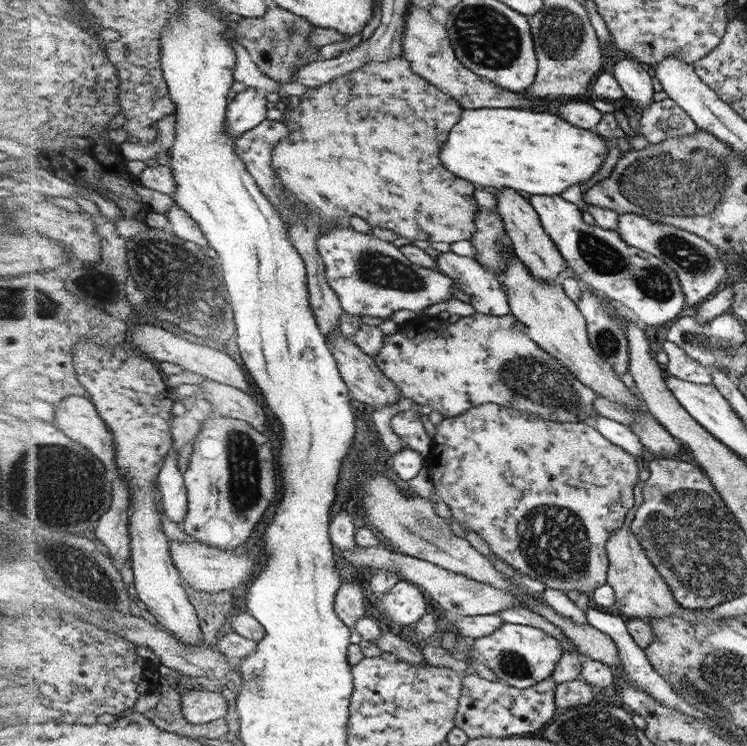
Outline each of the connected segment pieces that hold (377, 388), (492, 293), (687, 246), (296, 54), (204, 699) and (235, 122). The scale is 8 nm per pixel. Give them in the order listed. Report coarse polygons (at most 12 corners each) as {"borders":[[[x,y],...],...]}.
{"borders":[[[334,329],[330,342],[356,400],[378,410],[403,397],[372,356]],[[452,251],[435,263],[471,296],[476,313],[512,314],[499,278]],[[634,213],[617,230],[675,270],[690,306],[727,272],[700,235]],[[278,5],[246,18],[235,37],[281,85],[321,60],[315,29]],[[186,691],[183,713],[205,725],[230,712],[220,692]],[[248,88],[230,104],[228,133],[234,139],[268,119],[272,104]]]}

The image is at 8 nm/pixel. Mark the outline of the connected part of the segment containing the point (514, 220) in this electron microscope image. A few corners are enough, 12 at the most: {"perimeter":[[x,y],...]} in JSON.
{"perimeter":[[510,188],[496,189],[514,254],[540,281],[553,280],[566,259],[537,210]]}

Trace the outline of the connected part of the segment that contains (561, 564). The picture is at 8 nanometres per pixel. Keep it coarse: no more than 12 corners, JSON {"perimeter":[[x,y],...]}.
{"perimeter":[[445,417],[452,520],[548,589],[607,584],[638,462],[588,422]]}

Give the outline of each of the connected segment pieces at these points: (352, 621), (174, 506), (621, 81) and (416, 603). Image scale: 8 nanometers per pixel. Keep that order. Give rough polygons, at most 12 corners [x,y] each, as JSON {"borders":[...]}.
{"borders":[[[344,582],[337,592],[338,619],[350,630],[365,616],[364,589]],[[171,450],[159,486],[163,506],[184,524],[190,512],[189,488]],[[624,56],[612,72],[626,97],[643,111],[653,104],[652,76]],[[402,580],[376,600],[394,631],[418,622],[432,606]]]}

